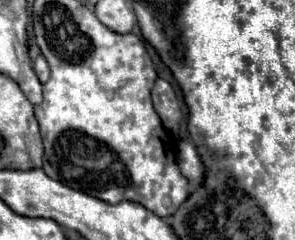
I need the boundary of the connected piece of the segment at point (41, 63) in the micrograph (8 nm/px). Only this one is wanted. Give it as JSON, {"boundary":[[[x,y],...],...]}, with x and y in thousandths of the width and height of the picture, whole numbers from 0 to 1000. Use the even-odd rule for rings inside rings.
{"boundary":[[[139,225],[119,242],[112,283],[119,283],[119,308],[132,317],[132,333],[139,342],[159,342],[159,325],[166,325],[166,267],[159,267],[159,250]]]}

